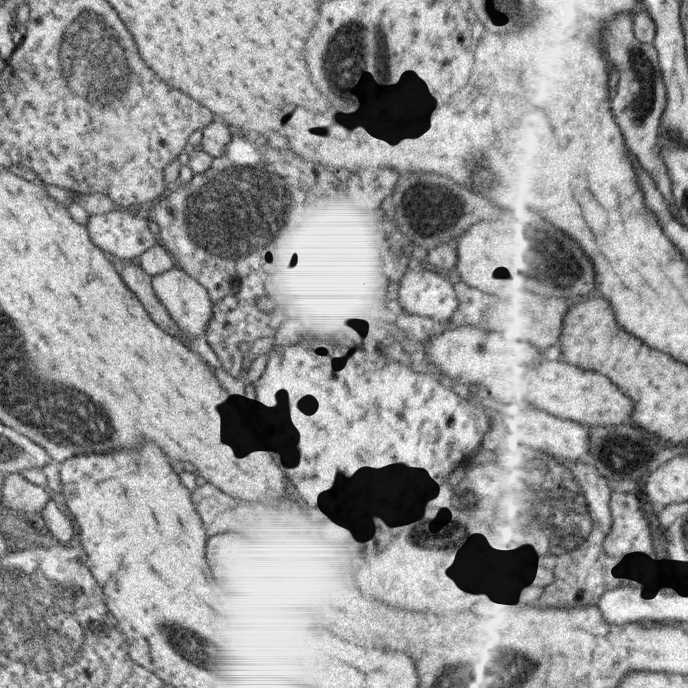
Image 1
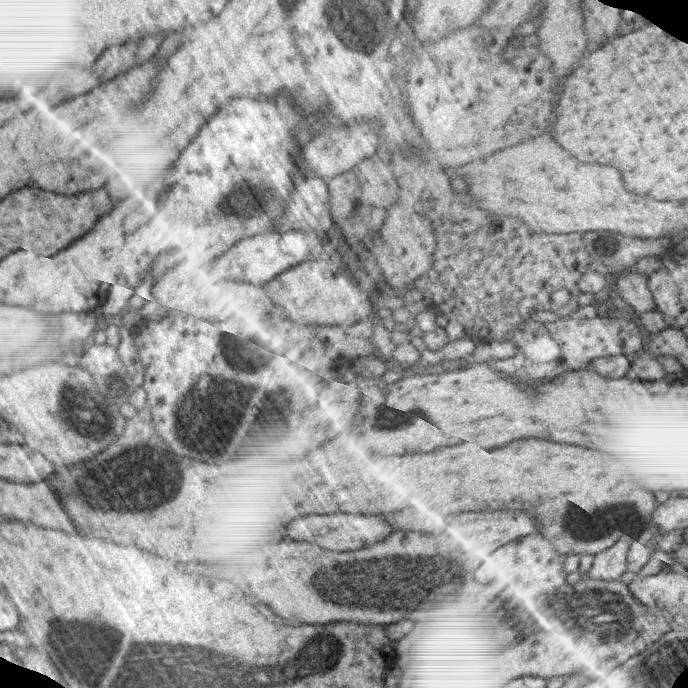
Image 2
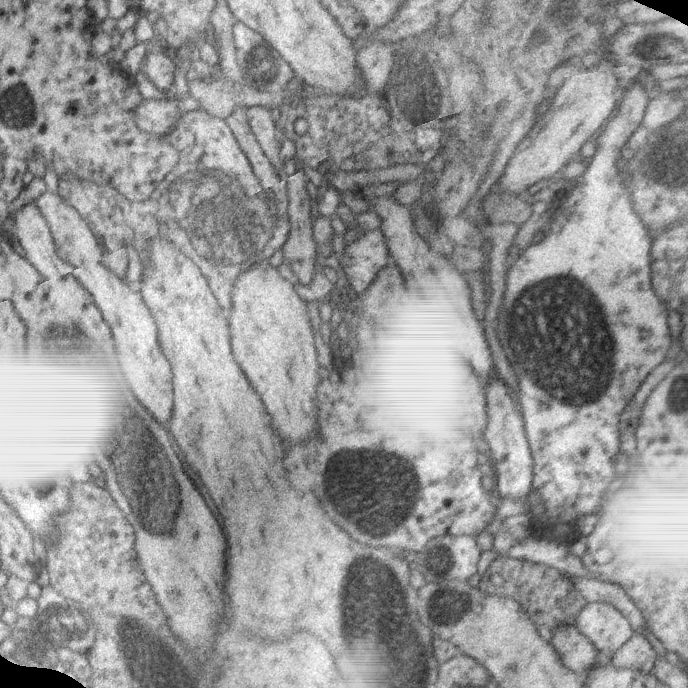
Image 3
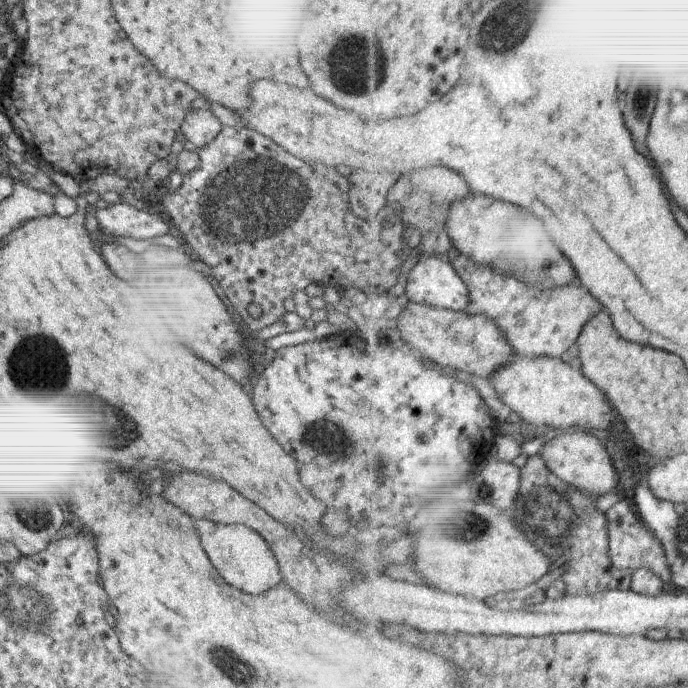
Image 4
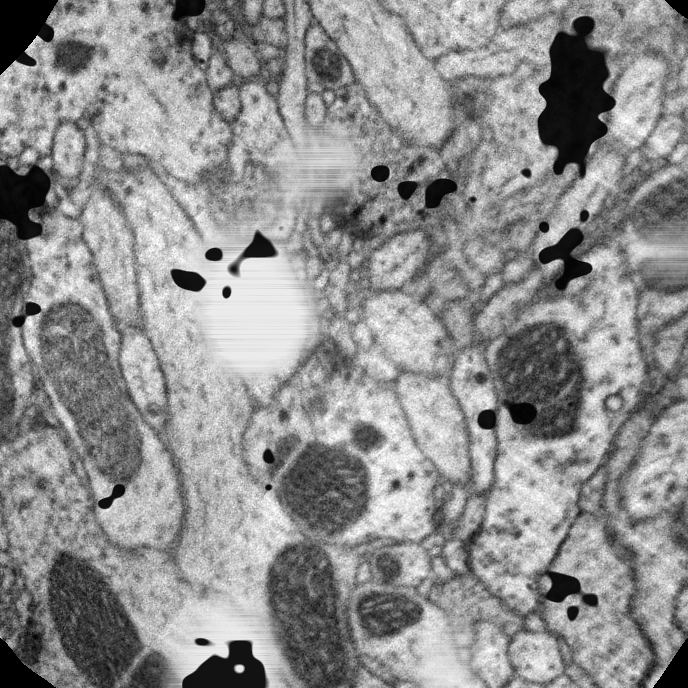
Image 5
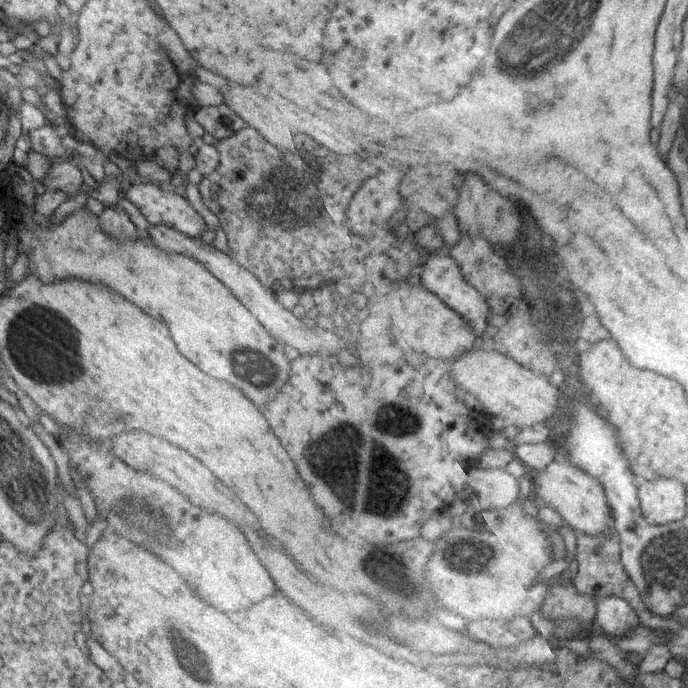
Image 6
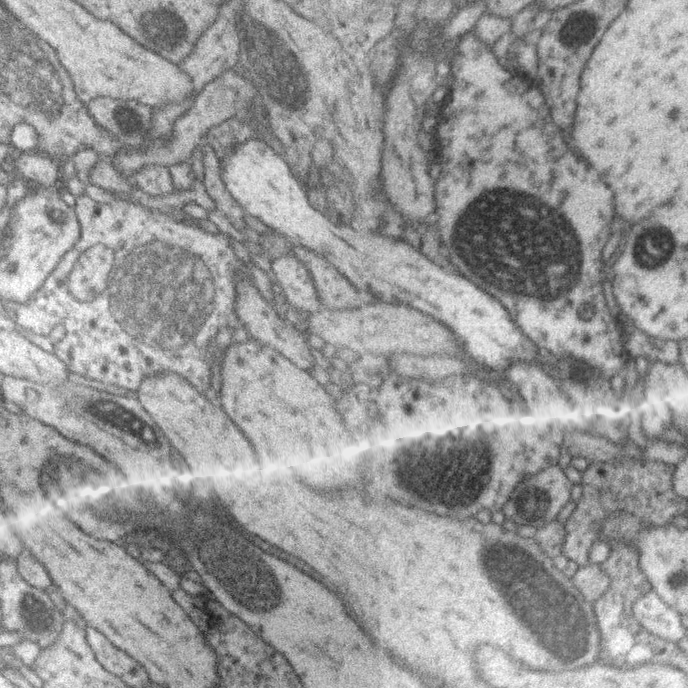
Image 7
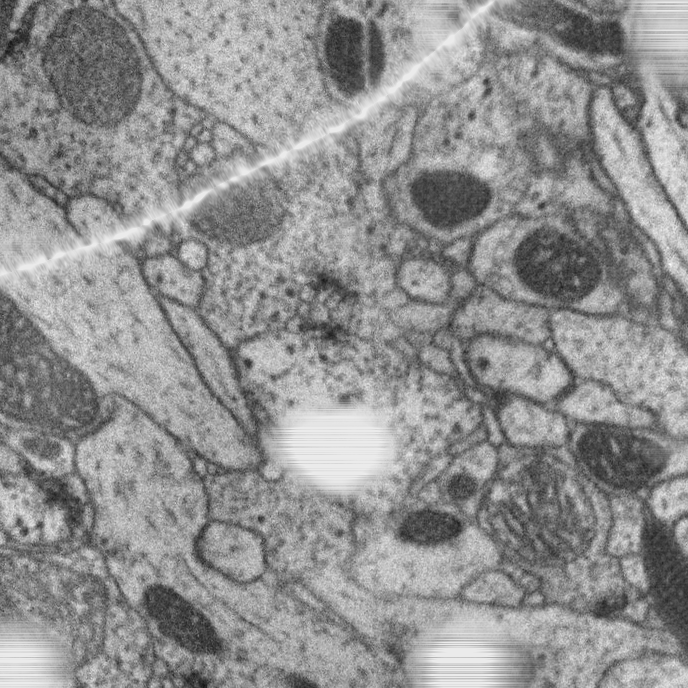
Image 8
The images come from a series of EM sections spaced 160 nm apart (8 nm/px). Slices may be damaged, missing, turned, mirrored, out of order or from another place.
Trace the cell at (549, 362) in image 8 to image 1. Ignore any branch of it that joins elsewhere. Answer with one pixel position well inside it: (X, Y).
(474, 356)

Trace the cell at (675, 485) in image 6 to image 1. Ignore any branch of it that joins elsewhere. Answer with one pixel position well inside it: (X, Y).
(681, 481)

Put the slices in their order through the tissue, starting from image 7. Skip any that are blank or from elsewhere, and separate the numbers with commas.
7, 3, 5, 2, 6, 4, 1, 8

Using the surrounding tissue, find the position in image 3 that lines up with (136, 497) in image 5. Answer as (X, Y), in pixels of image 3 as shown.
(175, 525)

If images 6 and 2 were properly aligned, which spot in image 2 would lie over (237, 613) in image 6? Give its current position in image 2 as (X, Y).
(269, 607)

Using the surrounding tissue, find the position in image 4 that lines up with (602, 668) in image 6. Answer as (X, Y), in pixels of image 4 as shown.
(645, 646)

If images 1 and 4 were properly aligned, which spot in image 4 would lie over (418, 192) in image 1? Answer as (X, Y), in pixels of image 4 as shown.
(419, 185)

